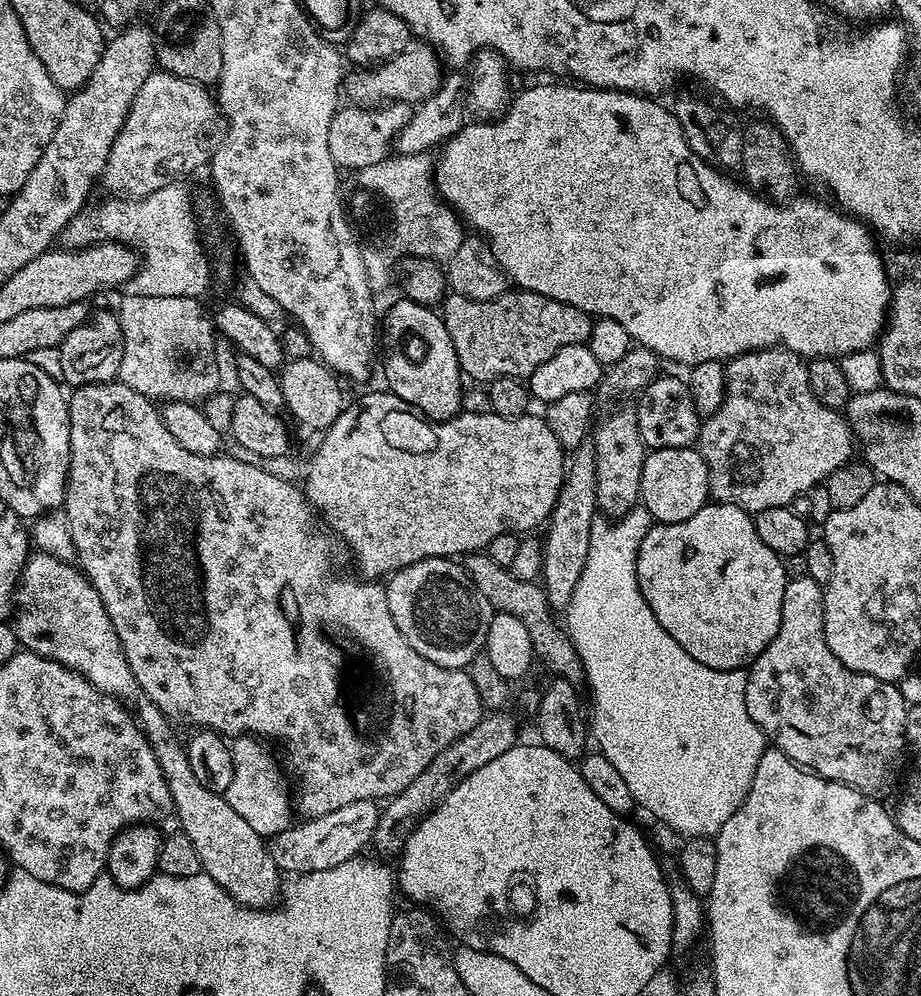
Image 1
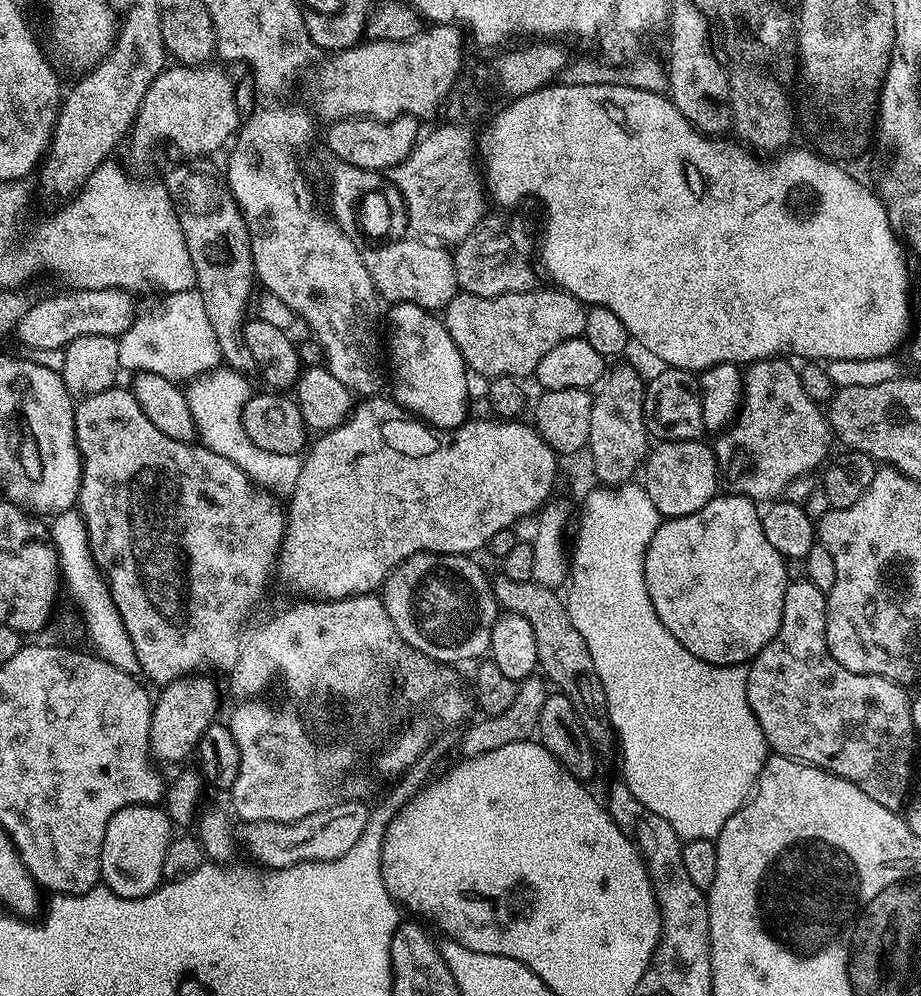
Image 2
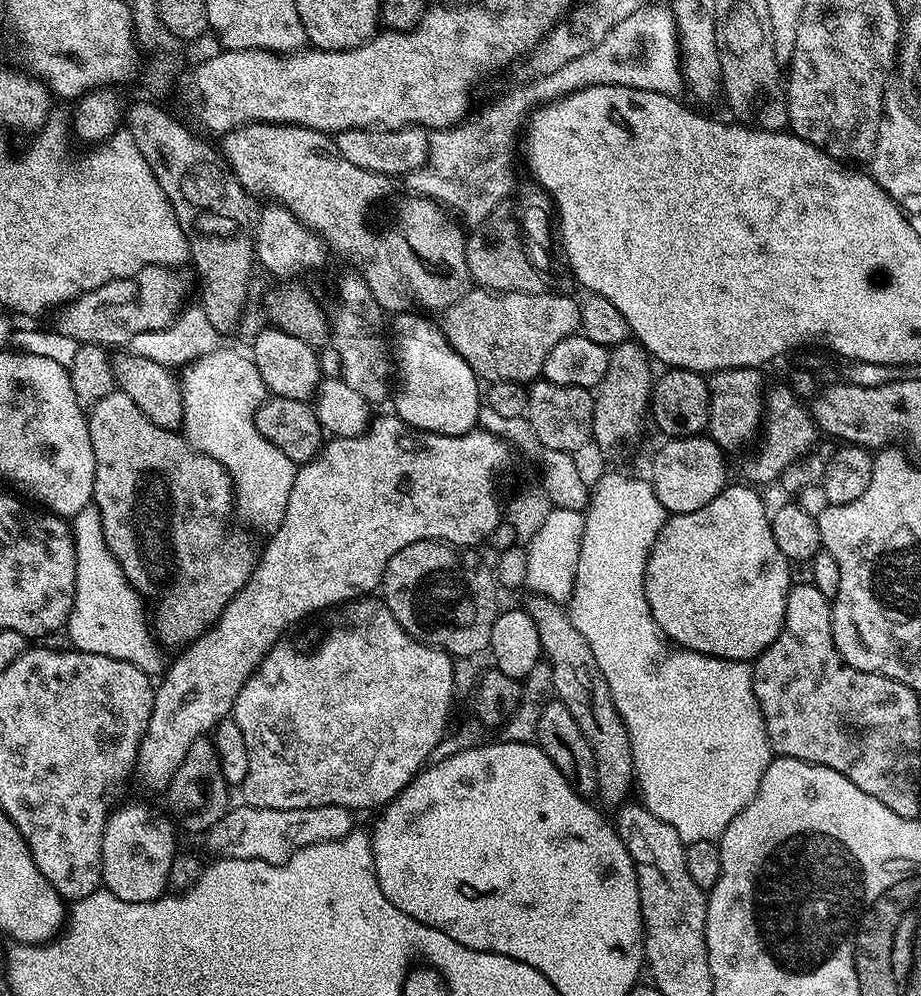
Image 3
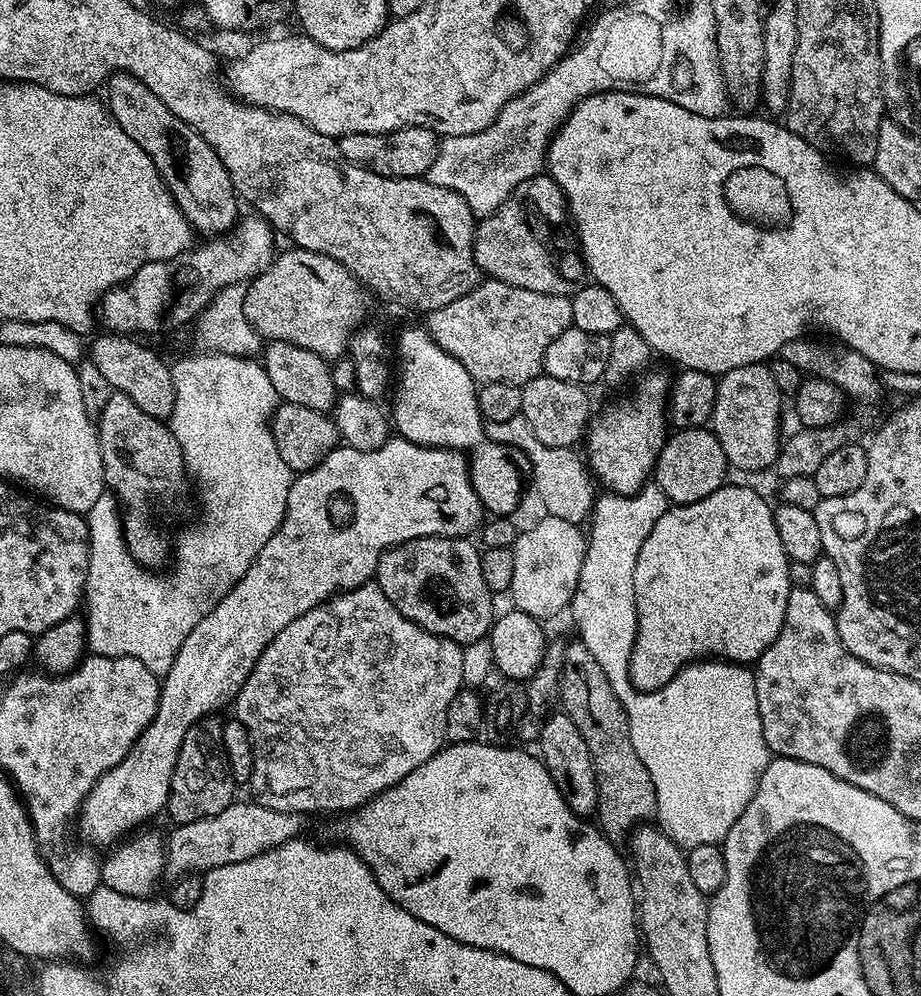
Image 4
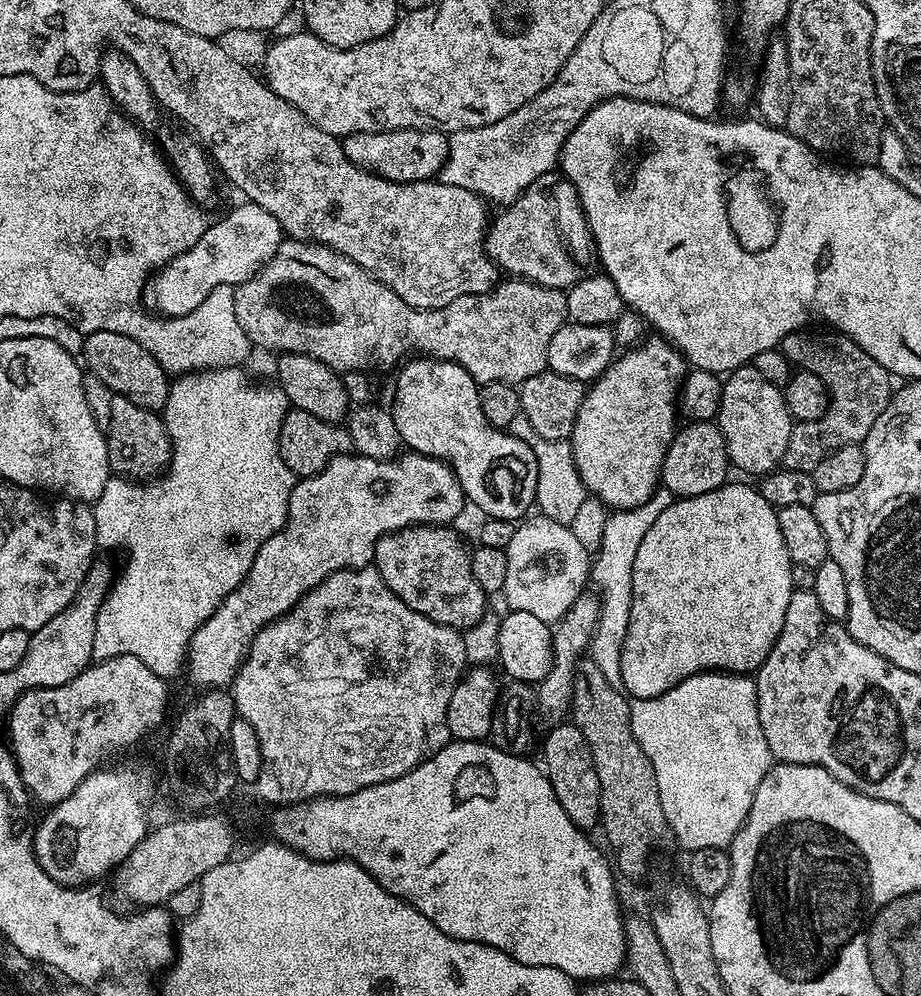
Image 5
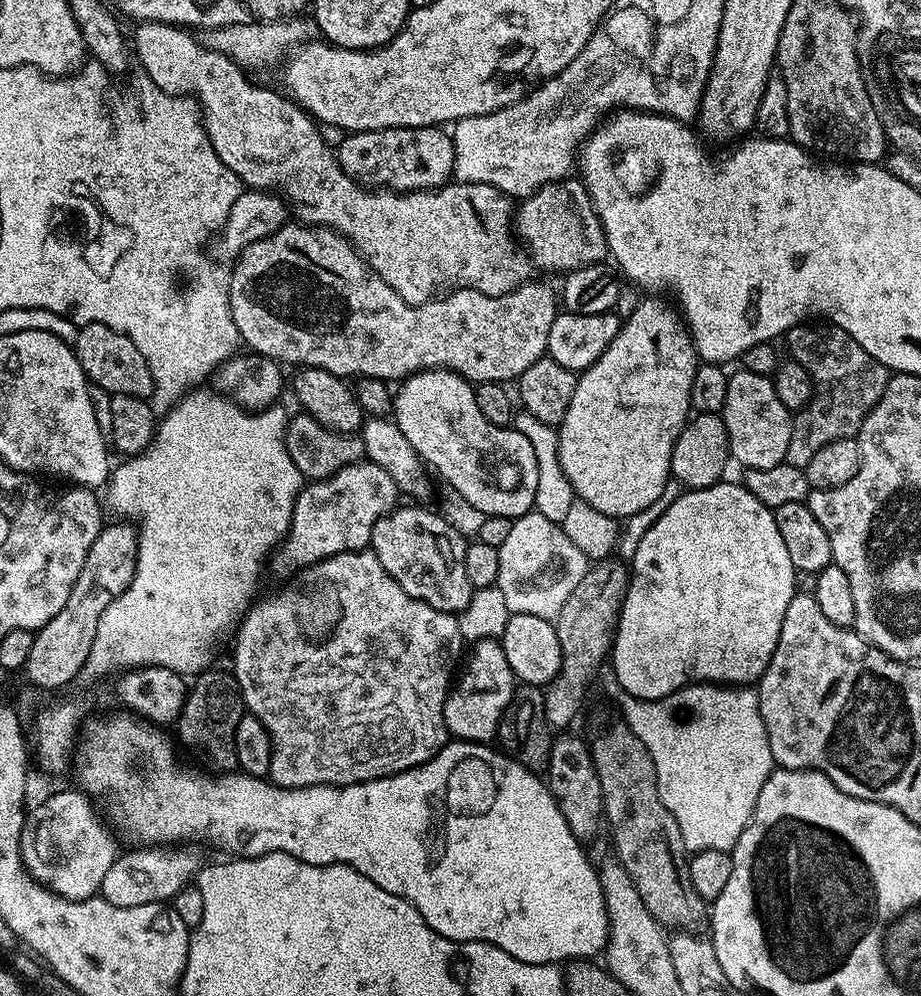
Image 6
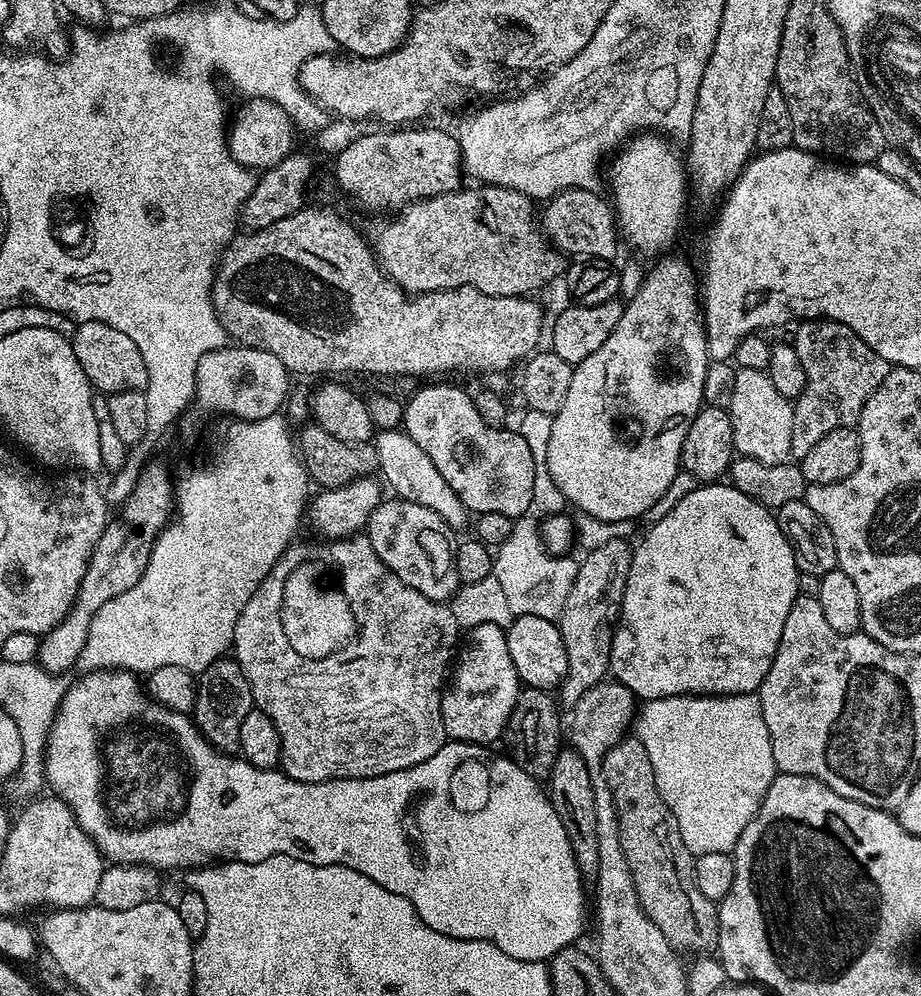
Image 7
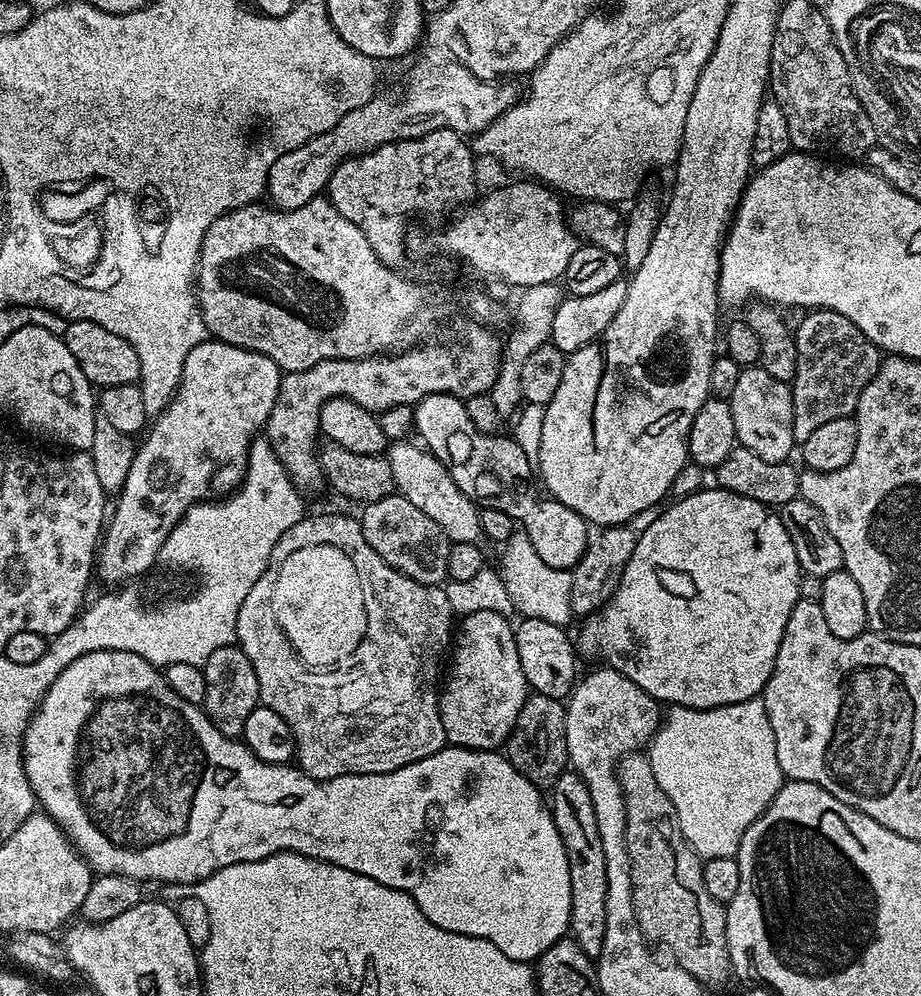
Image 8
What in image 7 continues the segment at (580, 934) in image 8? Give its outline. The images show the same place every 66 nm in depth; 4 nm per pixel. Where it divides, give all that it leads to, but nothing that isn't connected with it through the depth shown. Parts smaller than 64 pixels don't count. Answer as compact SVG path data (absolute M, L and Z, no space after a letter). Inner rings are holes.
M571 746L561 747L558 758L554 758L554 770L546 778L546 791L552 799L558 818L562 818L562 826L566 826L566 838L570 838L570 846L576 855L578 870L585 878L595 878L598 874L598 814L594 806L596 788L592 784L593 769L586 766L582 754L578 754Z

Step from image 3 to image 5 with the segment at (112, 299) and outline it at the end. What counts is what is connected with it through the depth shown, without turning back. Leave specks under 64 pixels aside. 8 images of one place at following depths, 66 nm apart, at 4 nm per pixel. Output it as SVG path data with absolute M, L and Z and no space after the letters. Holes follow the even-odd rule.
M240 202L237 208L230 209L217 224L216 221L209 223L202 238L198 238L190 250L178 254L171 262L151 273L143 299L147 307L157 315L169 319L185 316L202 306L202 302L206 302L206 298L218 286L235 286L249 280L274 256L285 239L278 218L274 218L270 210L262 210L262 206L251 202Z

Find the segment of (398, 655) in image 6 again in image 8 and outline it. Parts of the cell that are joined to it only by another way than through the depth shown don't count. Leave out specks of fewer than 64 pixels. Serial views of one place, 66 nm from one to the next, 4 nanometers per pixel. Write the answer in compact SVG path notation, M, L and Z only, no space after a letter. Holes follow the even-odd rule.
M308 514L297 524L290 526L290 530L286 530L286 534L278 538L270 554L268 569L262 574L262 578L258 578L258 582L254 582L254 586L250 586L250 594L246 594L246 602L242 602L242 610L238 610L236 623L236 644L245 652L258 676L260 704L274 710L274 714L282 714L286 726L290 726L292 737L296 740L295 763L300 771L315 780L398 770L410 762L418 762L445 747L438 685L442 680L440 663L443 660L445 663L446 653L453 640L454 613L445 589L434 584L414 582L414 578L390 566L368 545L360 529L360 521L355 515L312 516Z

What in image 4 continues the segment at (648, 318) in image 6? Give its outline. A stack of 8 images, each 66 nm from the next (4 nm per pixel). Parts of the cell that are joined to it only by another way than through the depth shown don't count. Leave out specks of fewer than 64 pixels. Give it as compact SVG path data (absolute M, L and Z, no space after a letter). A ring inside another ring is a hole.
M645 371L635 381L636 397L633 400L620 400L617 404L606 405L591 417L588 425L586 463L593 477L601 485L604 483L609 493L634 495L649 483L656 467L656 454L670 435L666 411L670 376L652 371Z

